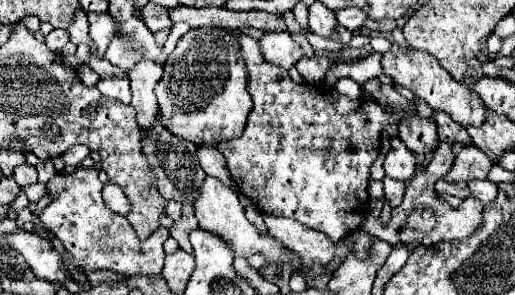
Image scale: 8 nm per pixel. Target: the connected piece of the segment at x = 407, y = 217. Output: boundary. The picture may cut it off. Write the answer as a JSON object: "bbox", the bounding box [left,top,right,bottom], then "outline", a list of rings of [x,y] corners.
{"bbox":[360,143,482,245],"outline":[[[440,143],[432,163],[426,167],[426,171],[416,173],[406,187],[406,195],[404,201],[392,209],[392,221],[382,227],[378,217],[368,215],[362,223],[360,229],[370,231],[370,235],[388,241],[392,245],[396,243],[406,243],[406,245],[436,245],[442,241],[456,241],[456,239],[466,239],[468,235],[474,235],[480,227],[482,227],[482,205],[481,201],[470,196],[465,199],[458,209],[450,207],[446,201],[442,201],[436,191],[434,191],[434,183],[448,173],[448,169],[454,163],[454,153],[452,153],[452,145],[450,143]]]}

